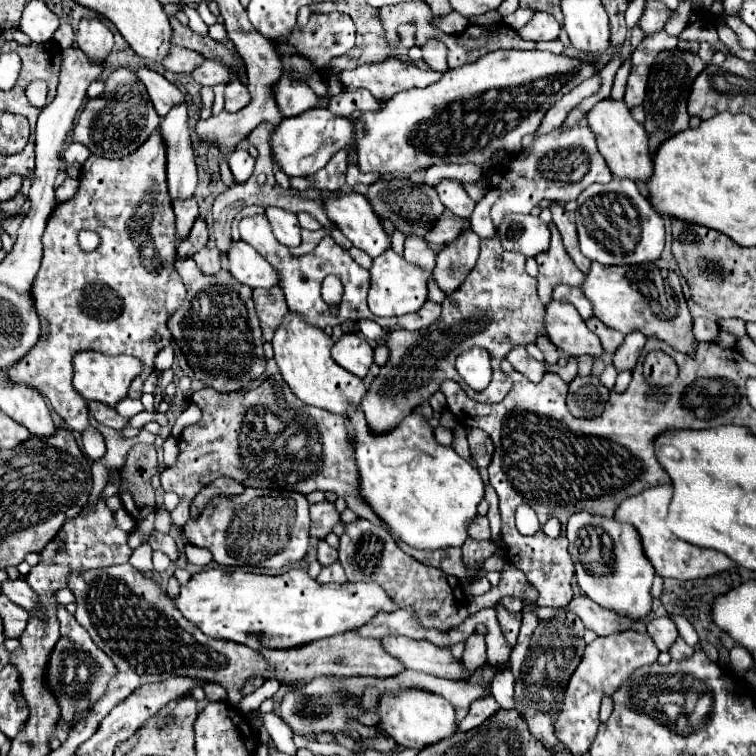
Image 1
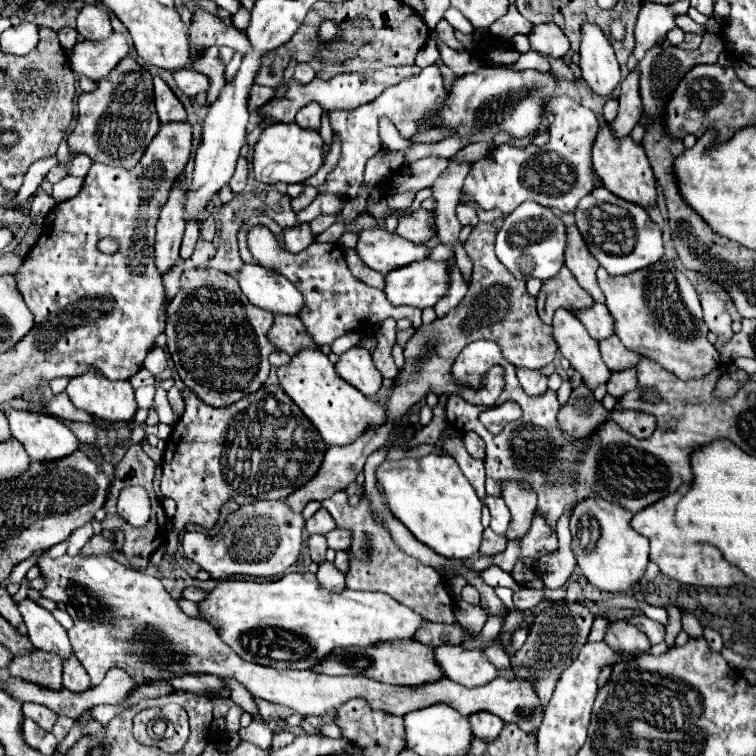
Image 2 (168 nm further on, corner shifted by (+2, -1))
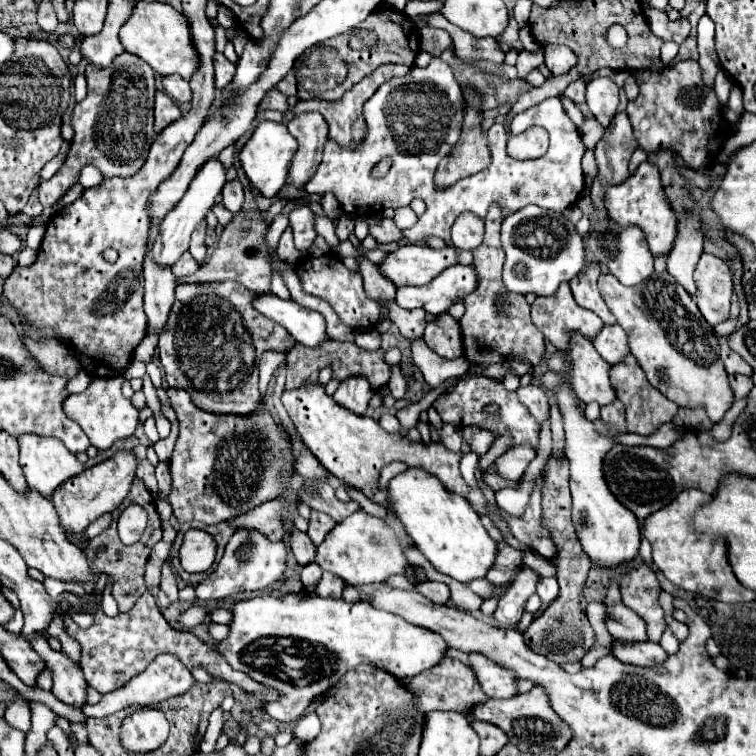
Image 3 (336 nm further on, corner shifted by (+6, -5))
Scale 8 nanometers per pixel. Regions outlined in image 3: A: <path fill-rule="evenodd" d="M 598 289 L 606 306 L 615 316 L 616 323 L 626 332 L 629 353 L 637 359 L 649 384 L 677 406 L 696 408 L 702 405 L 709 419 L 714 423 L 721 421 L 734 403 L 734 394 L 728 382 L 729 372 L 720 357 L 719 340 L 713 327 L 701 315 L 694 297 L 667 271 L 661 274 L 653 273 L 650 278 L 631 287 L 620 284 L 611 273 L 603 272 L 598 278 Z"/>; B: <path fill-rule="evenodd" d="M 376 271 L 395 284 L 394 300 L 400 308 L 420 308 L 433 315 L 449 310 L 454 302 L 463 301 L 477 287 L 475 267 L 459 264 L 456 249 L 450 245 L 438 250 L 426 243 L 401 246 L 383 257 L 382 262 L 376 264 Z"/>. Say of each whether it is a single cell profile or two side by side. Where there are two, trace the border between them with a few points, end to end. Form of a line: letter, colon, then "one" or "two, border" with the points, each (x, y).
A: one
B: two, border (458, 263), (445, 267), (427, 283), (405, 284), (396, 287)

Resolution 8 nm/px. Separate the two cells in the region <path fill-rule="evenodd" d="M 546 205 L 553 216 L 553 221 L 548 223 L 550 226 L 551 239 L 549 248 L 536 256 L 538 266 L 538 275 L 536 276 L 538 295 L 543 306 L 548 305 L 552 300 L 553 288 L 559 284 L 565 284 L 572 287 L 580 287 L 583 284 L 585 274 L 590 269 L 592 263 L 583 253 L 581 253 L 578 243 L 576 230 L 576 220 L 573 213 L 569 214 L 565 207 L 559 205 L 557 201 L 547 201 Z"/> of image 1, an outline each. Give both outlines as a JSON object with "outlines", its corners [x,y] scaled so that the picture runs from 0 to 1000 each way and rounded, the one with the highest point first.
{"outlines":[[[[724,266],[722,271],[731,286],[730,295],[734,295],[737,303],[739,303],[741,315],[743,315],[746,331],[750,332],[757,347],[761,347],[761,352],[776,362],[783,348],[771,335],[769,335],[765,321],[765,312],[762,304],[762,291],[758,282],[753,283],[747,274],[739,271],[737,266]]],[[[725,295],[725,299],[729,307],[726,328],[709,339],[713,351],[709,372],[718,405],[725,403],[730,397],[731,381],[739,376],[767,380],[774,368],[774,362],[761,352],[761,347],[757,347],[753,336],[746,331],[745,319],[734,295]]]]}

